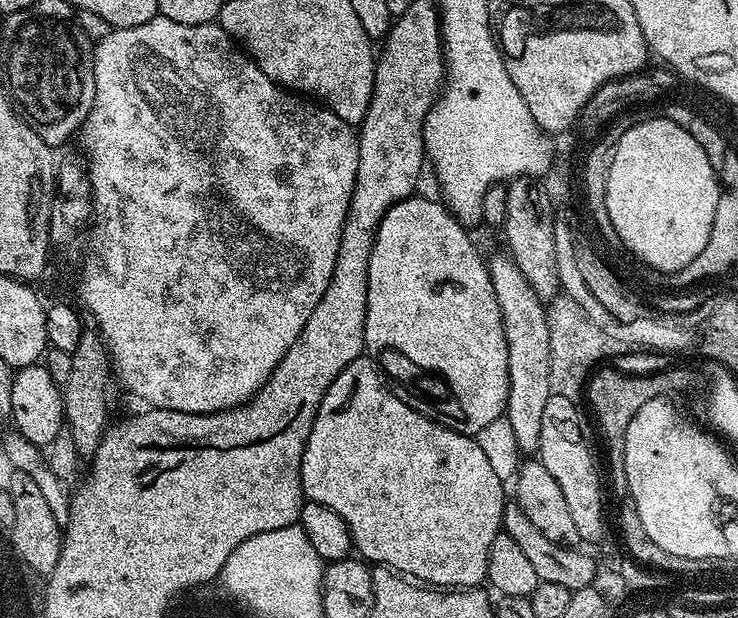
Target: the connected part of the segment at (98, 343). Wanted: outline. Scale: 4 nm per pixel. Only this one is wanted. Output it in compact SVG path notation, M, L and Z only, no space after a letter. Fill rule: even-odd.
M86 328L79 336L78 346L71 352L71 358L73 359L71 372L64 385L61 385L65 425L72 434L79 457L88 460L97 452L108 426L106 378L110 376L110 361L103 340L92 328Z

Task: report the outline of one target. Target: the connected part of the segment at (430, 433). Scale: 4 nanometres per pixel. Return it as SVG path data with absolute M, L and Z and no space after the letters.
M362 354L357 360L350 362L350 366L346 366L346 370L342 370L342 374L338 374L338 378L330 382L330 390L326 390L316 411L310 438L306 442L300 463L300 481L305 497L322 506L330 506L330 510L334 510L334 514L338 514L338 518L346 522L352 535L353 549L369 565L390 568L393 572L401 573L413 581L423 582L425 585L435 586L441 590L459 590L483 585L488 574L490 542L494 542L496 535L502 531L504 522L505 481L500 480L498 474L494 474L490 461L484 457L475 438L450 430L439 424L437 420L431 420L409 403L403 395L395 396L387 386L389 387L377 361L367 354Z

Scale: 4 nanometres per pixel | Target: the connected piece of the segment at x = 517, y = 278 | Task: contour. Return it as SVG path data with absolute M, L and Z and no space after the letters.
M508 254L487 261L490 282L498 298L502 326L508 351L508 406L506 415L514 430L514 439L521 453L532 454L539 449L542 438L542 413L553 395L550 388L550 338L547 330L548 313L541 298L536 296L530 282Z

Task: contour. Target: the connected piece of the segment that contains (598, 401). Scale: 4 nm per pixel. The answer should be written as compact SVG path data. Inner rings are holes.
M608 366L601 372L599 370L591 373L586 384L586 400L592 407L591 415L603 421L604 431L608 436L620 436L620 432L626 432L626 426L630 426L630 418L646 406L646 402L671 397L671 392L684 392L696 376L688 368L672 368L669 372L653 371L651 374L642 376L631 376L625 372L619 372L615 366Z

